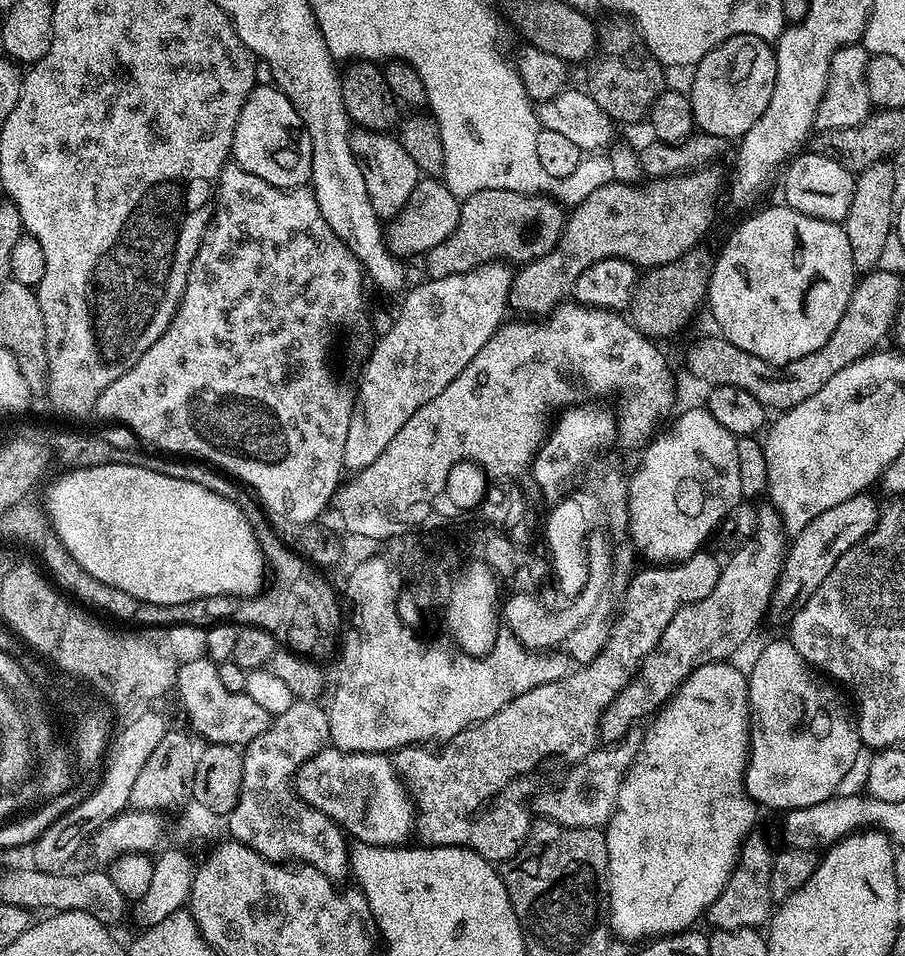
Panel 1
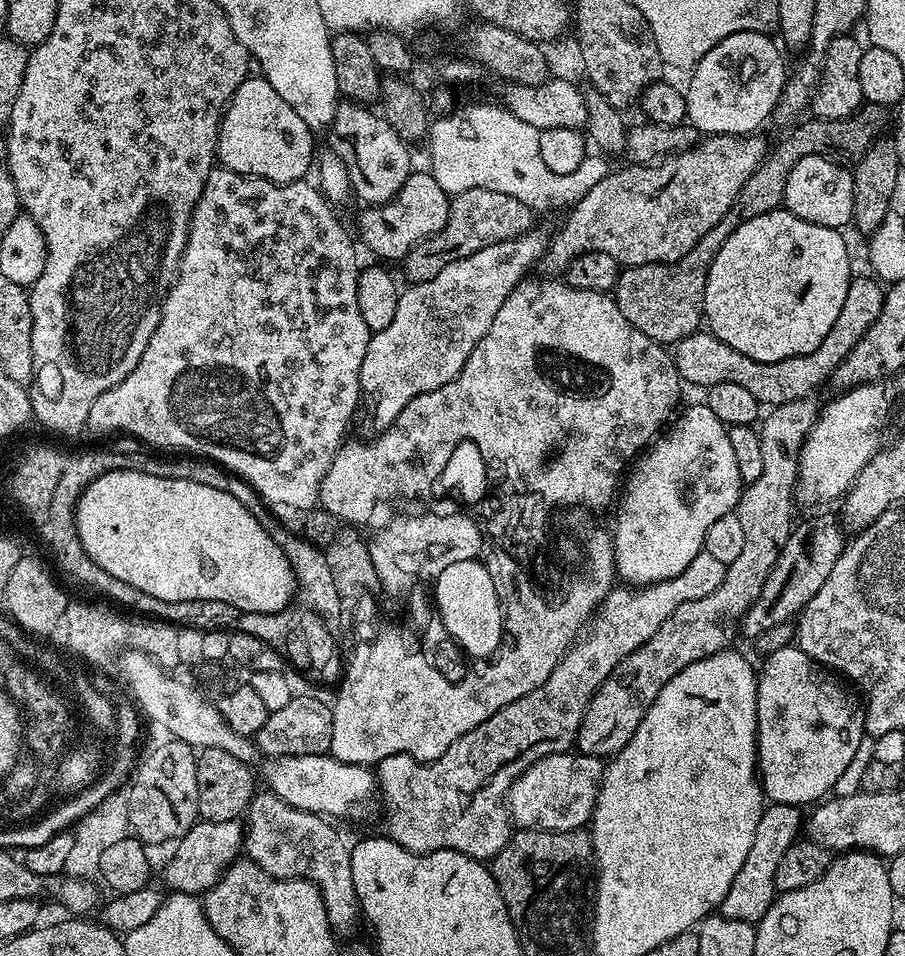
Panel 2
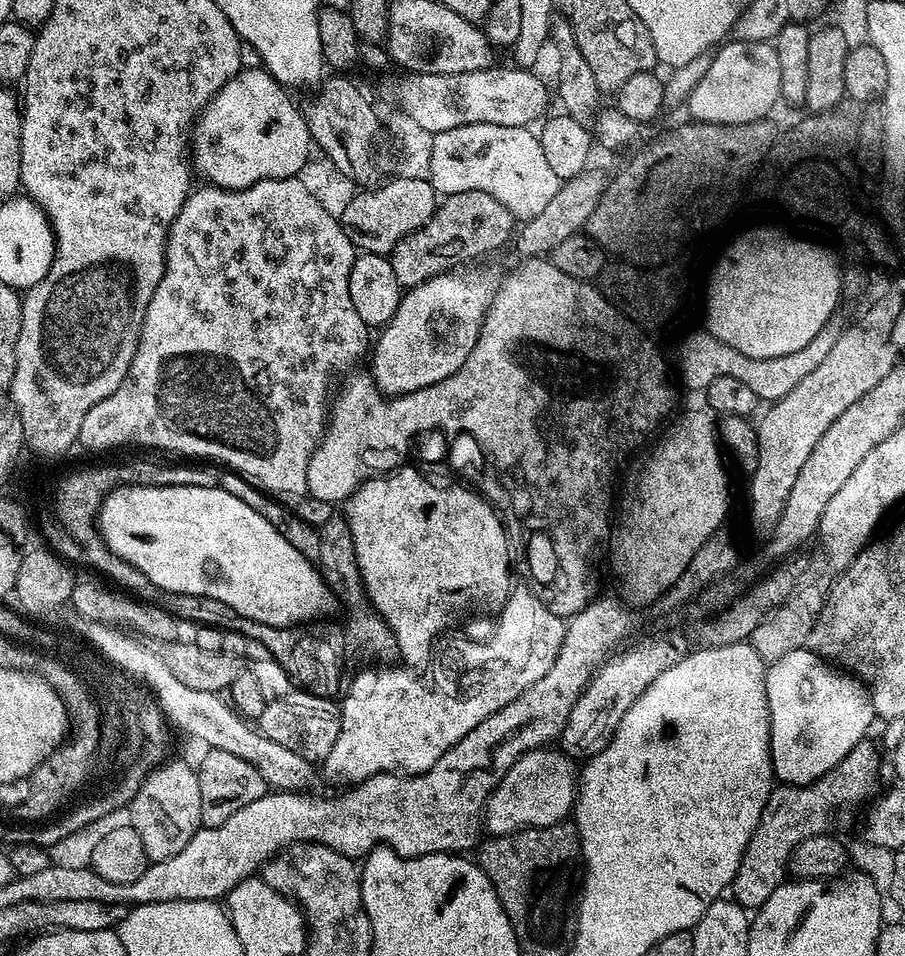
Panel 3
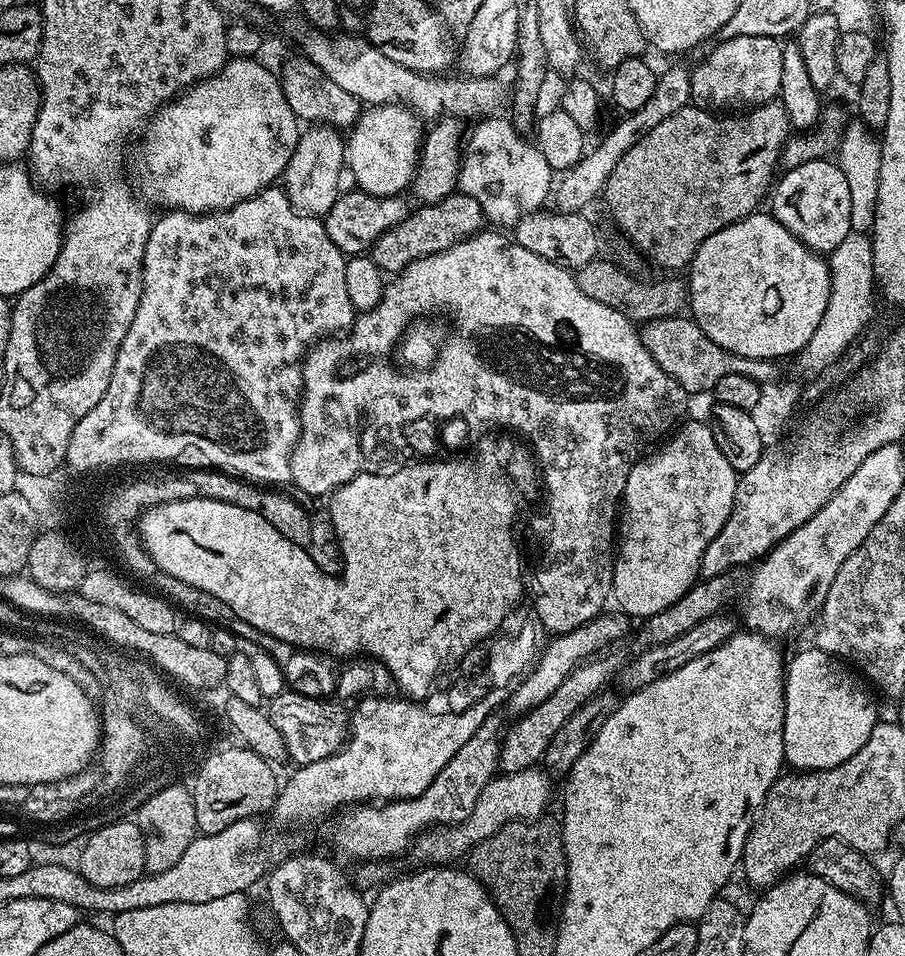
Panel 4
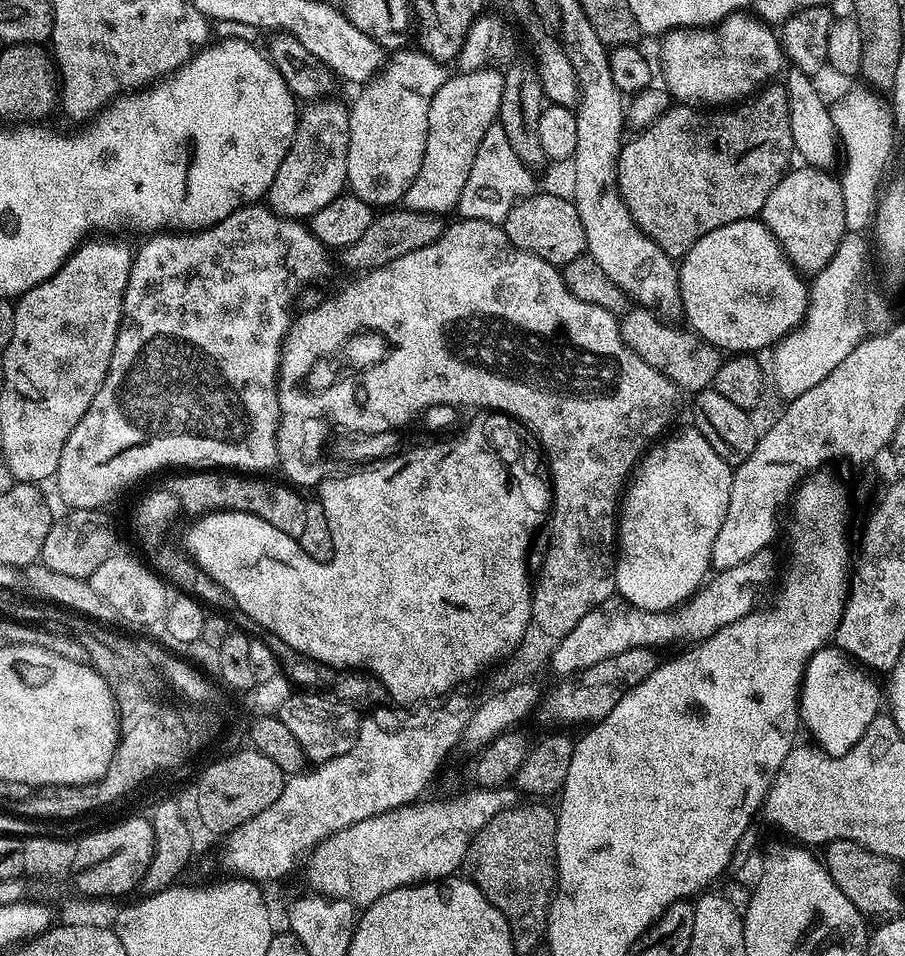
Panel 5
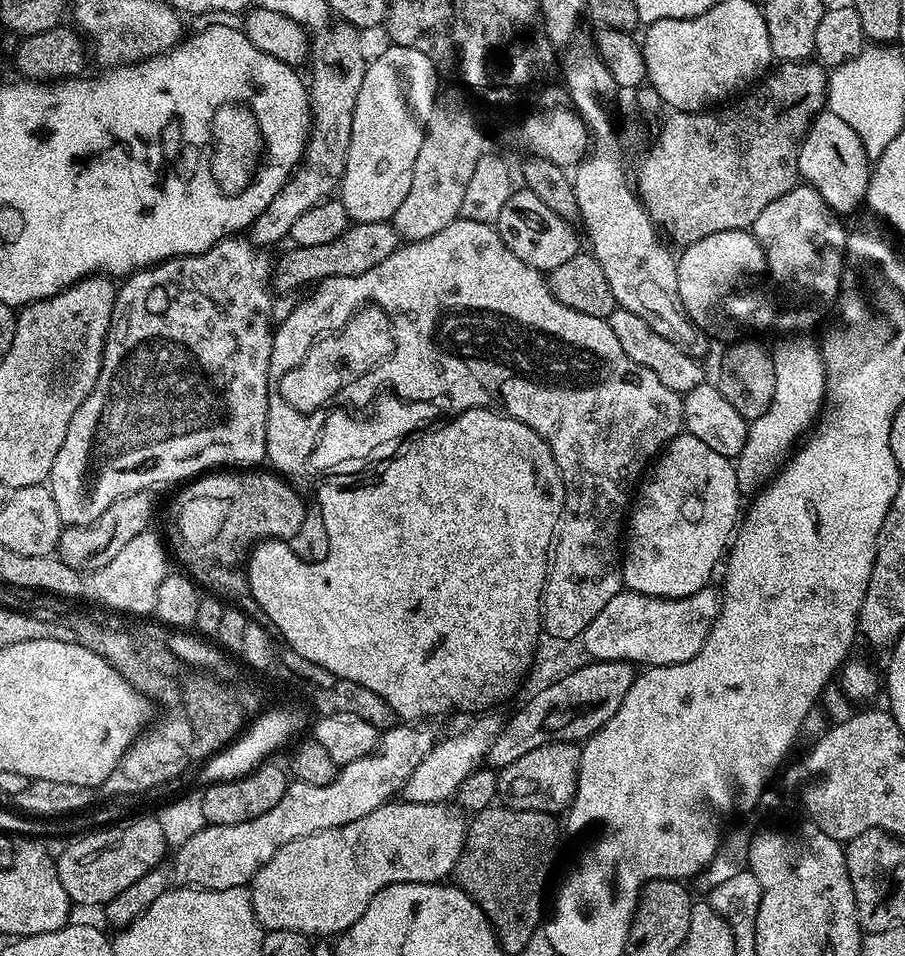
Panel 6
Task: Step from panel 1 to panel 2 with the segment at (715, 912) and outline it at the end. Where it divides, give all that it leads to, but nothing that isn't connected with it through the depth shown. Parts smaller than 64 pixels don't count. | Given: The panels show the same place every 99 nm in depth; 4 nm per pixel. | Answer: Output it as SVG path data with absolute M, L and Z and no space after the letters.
M769 803L765 807L758 822L758 830L754 830L754 842L750 842L750 854L746 854L742 870L734 874L734 882L730 882L730 890L726 890L726 898L720 903L719 915L749 922L763 920L766 910L770 910L773 900L778 895L774 882L774 870L778 870L778 861L801 835L802 812L801 816L800 812L801 809L794 804Z

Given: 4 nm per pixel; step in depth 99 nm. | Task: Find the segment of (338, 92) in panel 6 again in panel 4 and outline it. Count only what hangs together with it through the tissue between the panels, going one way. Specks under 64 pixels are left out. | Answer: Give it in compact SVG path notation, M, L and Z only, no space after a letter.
M312 124L301 131L294 154L290 154L290 162L284 167L282 187L299 212L323 218L340 197L340 175L345 175L345 172L346 140L341 129L330 124Z

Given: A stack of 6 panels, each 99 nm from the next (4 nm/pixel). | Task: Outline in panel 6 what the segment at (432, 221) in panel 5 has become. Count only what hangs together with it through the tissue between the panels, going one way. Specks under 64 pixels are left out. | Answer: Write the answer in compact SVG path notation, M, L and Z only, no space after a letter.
M389 221L353 223L338 238L334 238L334 242L322 242L318 246L305 248L289 247L289 252L277 264L275 261L270 284L277 293L278 291L292 292L303 284L312 286L326 278L350 278L358 274L366 274L366 270L374 270L378 262L390 258L390 254L394 254L394 250L399 248L401 243L400 233Z

